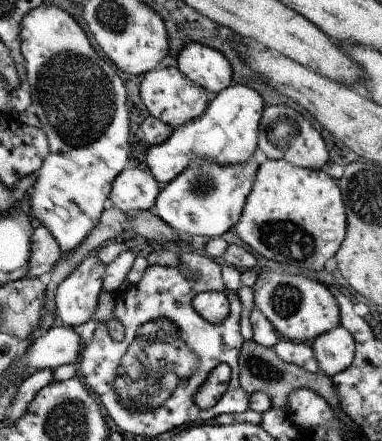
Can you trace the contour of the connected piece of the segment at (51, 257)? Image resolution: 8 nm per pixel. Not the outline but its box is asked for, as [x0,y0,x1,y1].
[25,225,62,278]

